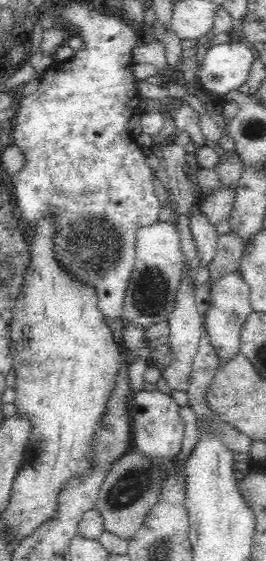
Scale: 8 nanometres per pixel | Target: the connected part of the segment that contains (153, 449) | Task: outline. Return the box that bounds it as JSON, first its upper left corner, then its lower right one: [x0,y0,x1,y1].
[127,386,185,460]

